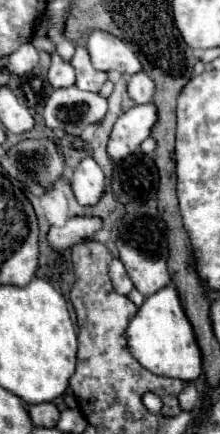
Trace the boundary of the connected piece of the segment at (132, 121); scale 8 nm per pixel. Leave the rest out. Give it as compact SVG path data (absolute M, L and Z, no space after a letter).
M152 103L136 105L126 111L112 127L108 141L108 155L116 163L126 155L132 155L144 139L150 137L156 123L156 107Z

